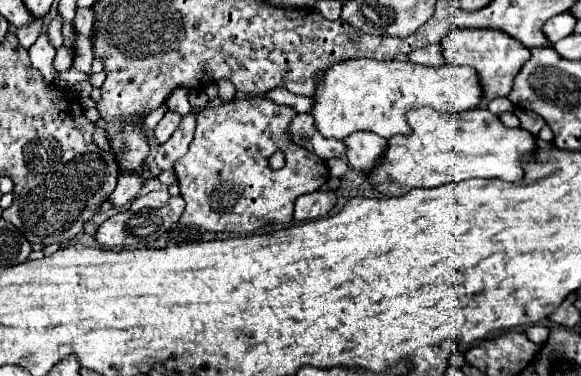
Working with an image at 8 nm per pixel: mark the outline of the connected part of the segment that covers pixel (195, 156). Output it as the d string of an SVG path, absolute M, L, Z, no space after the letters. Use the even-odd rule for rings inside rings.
M247 97L233 99L221 107L203 109L197 115L195 137L189 145L189 151L175 163L175 175L179 179L181 197L187 207L181 215L183 225L203 227L211 233L231 231L237 235L249 235L265 225L283 225L293 219L293 203L299 195L313 193L321 189L329 179L329 169L323 159L313 151L295 145L289 135L289 125L295 117L295 111L285 105L275 105L265 97ZM281 149L285 153L285 167L275 171L269 167L269 157Z

